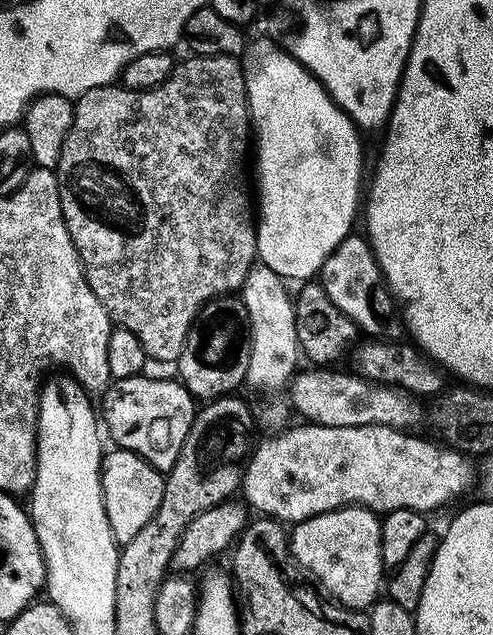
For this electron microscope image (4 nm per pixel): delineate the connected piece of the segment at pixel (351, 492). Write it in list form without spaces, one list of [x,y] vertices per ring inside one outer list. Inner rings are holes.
[[[312,423],[300,424],[266,436],[266,441],[258,445],[256,442],[247,462],[240,492],[250,510],[257,512],[258,509],[265,513],[261,515],[266,518],[281,523],[296,523],[320,513],[330,513],[333,509],[342,509],[344,505],[363,505],[381,515],[392,509],[414,509],[425,515],[428,509],[463,496],[472,485],[474,488],[475,469],[473,473],[473,465],[469,462],[472,460],[458,449],[451,449],[436,440],[424,441],[421,437],[412,437],[412,432],[392,429],[386,425],[327,427]]]

